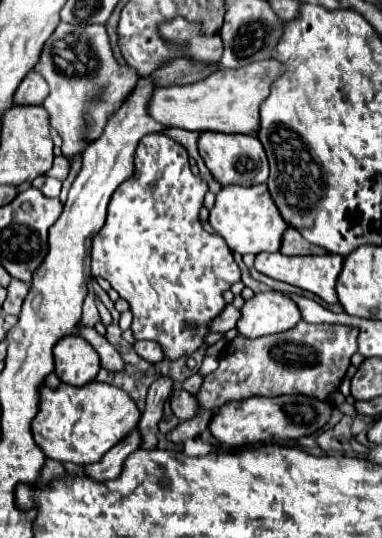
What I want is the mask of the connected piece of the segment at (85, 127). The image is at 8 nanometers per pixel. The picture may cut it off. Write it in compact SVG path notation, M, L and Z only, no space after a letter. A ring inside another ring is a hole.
M60 24L56 32L44 44L42 56L34 66L50 86L50 94L44 100L44 108L50 114L52 128L62 138L62 154L72 160L82 154L90 142L94 142L106 120L120 108L138 82L138 74L124 64L118 64L102 24ZM102 100L102 102L90 102Z

